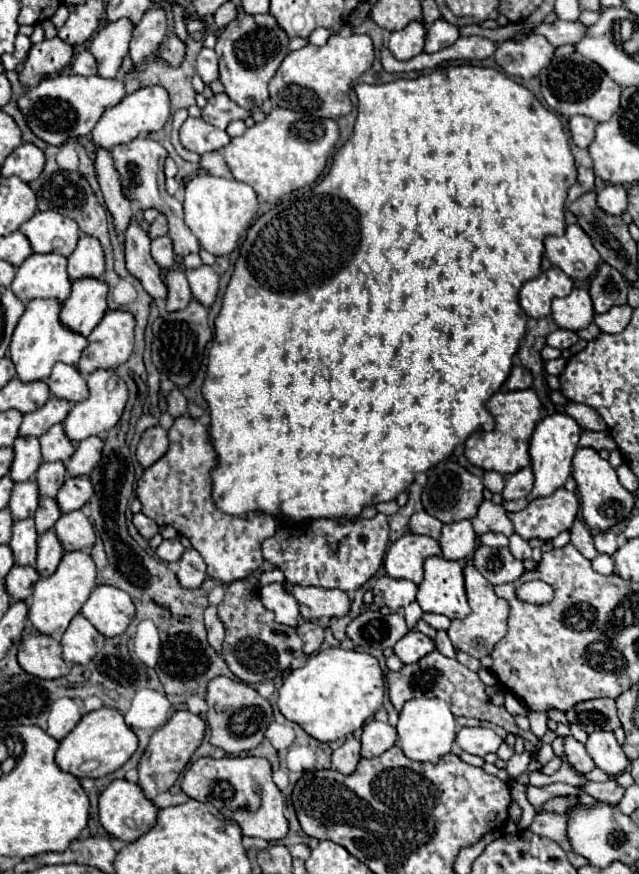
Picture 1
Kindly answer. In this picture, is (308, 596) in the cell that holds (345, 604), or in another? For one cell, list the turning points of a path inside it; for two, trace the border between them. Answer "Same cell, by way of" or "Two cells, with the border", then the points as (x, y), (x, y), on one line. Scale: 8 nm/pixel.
Same cell, by way of (326, 597)

